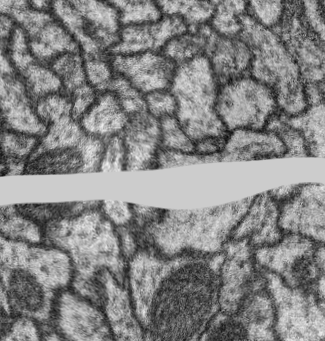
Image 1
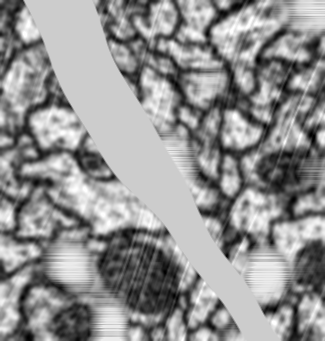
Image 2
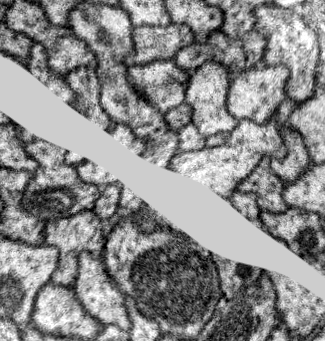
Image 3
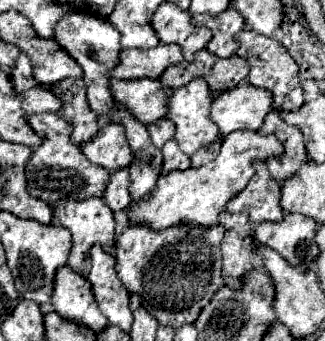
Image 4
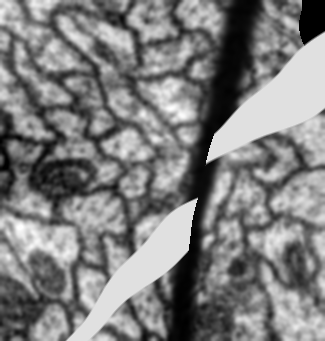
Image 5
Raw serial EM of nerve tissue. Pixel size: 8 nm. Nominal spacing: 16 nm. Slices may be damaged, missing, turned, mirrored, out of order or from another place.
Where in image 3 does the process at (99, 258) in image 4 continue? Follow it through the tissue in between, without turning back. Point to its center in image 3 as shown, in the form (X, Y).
(104, 299)

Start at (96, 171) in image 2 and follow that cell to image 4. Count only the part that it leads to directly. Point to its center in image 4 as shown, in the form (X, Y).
(207, 154)

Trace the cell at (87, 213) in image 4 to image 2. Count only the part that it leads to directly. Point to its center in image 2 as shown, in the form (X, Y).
(251, 212)

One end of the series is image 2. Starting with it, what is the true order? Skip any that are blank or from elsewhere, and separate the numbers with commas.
2, 4, 1, 5, 3

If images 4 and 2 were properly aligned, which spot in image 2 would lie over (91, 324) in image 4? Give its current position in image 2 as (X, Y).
(223, 325)

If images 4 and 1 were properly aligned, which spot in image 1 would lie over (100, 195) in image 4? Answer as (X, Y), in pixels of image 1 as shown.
(95, 205)

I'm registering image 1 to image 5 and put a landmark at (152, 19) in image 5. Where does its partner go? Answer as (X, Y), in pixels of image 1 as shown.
(134, 0)

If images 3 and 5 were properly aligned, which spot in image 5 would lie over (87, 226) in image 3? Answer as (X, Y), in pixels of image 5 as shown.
(108, 206)

